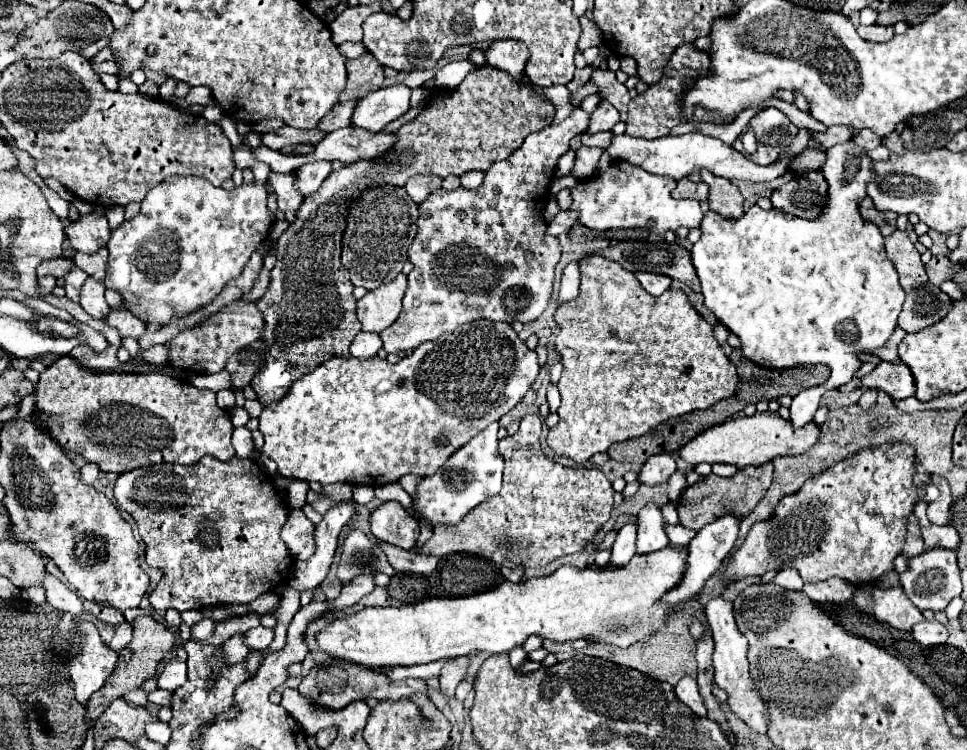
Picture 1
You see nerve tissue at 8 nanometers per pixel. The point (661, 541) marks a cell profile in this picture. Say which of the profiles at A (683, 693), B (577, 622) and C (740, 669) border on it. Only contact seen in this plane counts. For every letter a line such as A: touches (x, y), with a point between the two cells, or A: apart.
A: apart
B: touches (653, 551)
C: apart

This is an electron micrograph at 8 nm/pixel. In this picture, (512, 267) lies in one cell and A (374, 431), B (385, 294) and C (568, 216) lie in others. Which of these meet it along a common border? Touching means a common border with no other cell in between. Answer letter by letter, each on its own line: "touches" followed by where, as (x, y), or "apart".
A: touches (460, 326)
B: touches (401, 305)
C: touches (549, 233)

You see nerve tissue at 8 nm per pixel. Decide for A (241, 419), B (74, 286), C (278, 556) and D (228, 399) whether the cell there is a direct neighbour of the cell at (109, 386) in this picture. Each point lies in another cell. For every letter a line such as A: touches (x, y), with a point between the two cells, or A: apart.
A: touches (230, 419)
B: apart
C: touches (179, 463)
D: touches (218, 404)

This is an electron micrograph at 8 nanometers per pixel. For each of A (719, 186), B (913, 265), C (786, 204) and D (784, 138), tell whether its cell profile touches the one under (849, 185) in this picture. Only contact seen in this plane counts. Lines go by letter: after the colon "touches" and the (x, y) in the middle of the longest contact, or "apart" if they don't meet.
A: touches (724, 216)
B: touches (898, 279)
C: touches (822, 208)
D: apart

